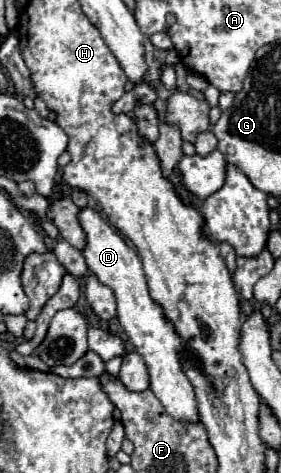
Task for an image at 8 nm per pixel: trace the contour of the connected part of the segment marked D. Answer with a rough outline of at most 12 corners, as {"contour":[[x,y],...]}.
{"contour":[[92,207],[80,209],[88,271],[114,291],[150,389],[198,421],[180,365],[186,345],[150,299],[140,257]]}

